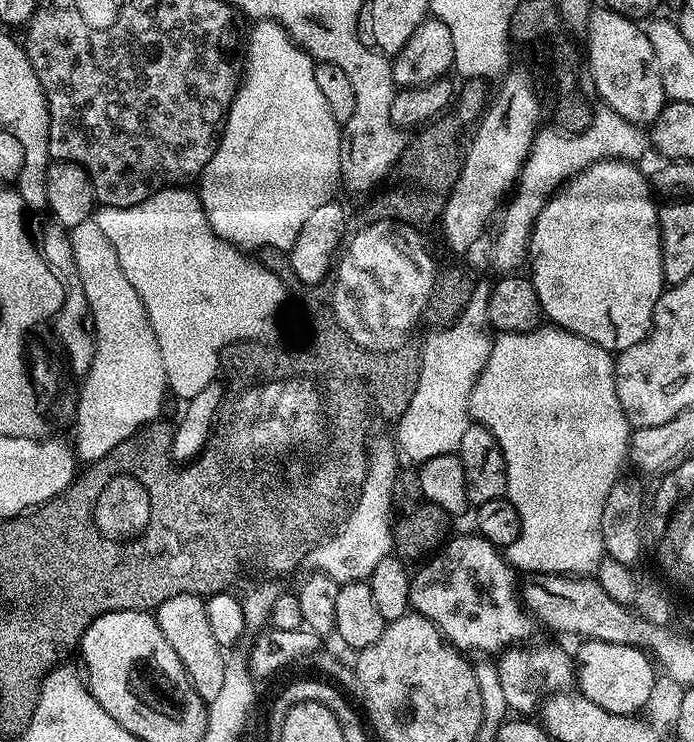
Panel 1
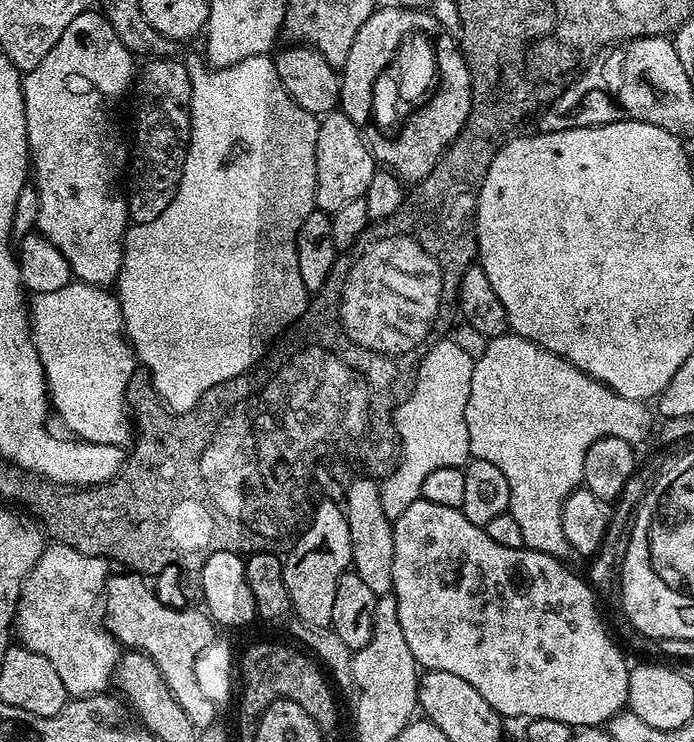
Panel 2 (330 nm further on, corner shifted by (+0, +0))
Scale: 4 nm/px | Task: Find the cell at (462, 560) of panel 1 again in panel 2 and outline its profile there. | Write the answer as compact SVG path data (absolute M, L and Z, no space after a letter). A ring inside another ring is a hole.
M418 499L410 502L410 506L406 506L404 511L392 526L392 533L394 534L394 578L392 579L391 595L396 597L398 602L398 622L402 622L402 635L406 638L407 644L410 645L410 654L414 654L417 665L421 669L431 670L433 672L445 672L446 674L458 674L458 678L466 678L466 682L470 682L470 686L474 686L474 690L478 690L478 694L482 694L482 698L486 698L486 702L490 702L490 706L495 712L499 712L501 717L509 718L508 716L524 716L528 720L537 720L538 718L554 718L558 722L569 726L604 726L608 721L621 711L628 703L628 674L630 671L630 664L624 661L624 656L620 653L618 645L612 641L610 633L604 629L604 624L600 621L600 612L596 609L597 593L594 591L593 585L588 584L580 576L575 576L574 573L568 572L568 568L564 565L563 559L551 556L545 552L536 552L534 549L527 546L522 548L511 548L510 546L498 546L498 542L494 542L494 538L490 538L490 534L486 534L483 527L474 522L470 522L470 518L466 518L464 513L458 508L451 508L450 506L437 506L434 502L426 502Z

